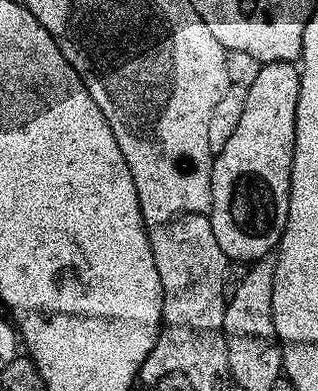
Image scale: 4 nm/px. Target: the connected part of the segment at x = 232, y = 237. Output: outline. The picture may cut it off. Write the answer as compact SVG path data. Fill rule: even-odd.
M290 60L273 62L260 67L257 78L247 87L245 111L241 122L229 142L221 151L214 153L211 162L211 211L213 238L226 254L228 261L254 262L276 251L289 214L289 190L291 167L295 153L295 123L297 122L297 98L301 90L300 69Z

